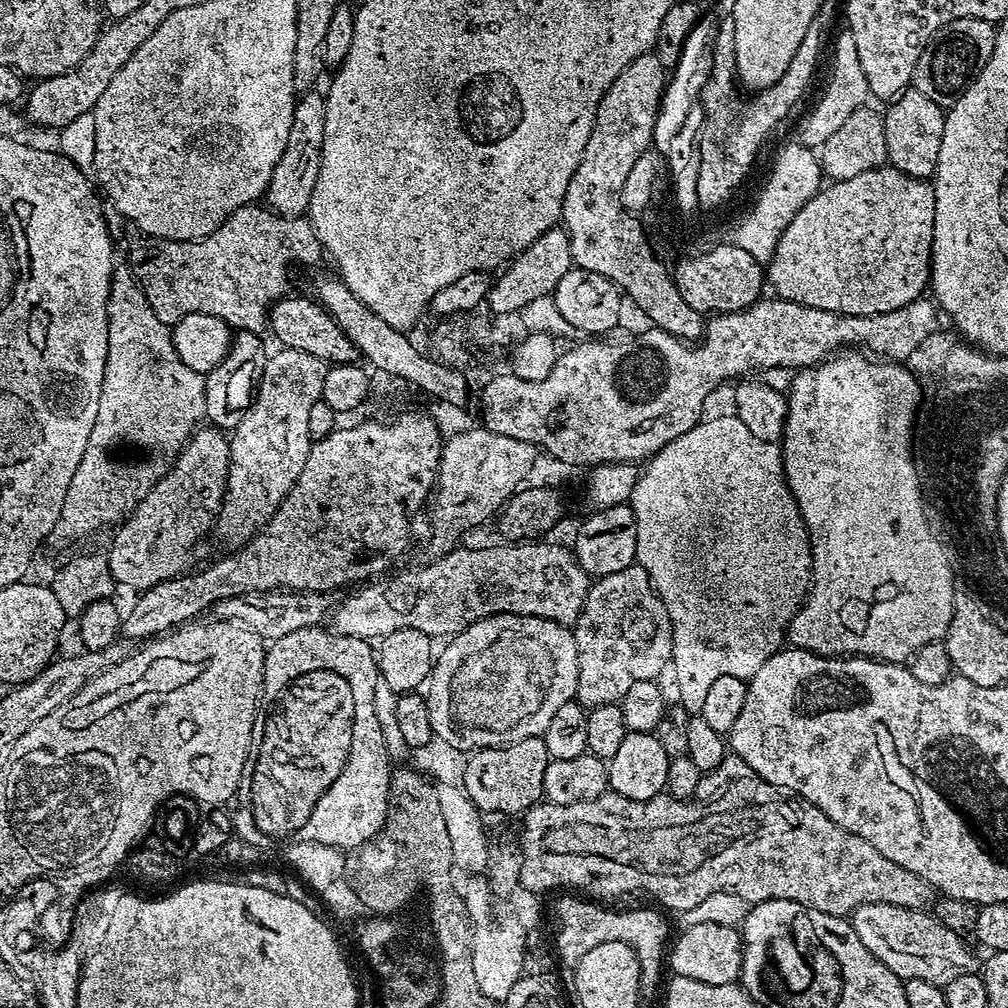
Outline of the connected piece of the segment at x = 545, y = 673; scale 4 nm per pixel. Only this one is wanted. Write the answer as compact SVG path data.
M502 614L500 616L488 616L486 619L472 623L463 631L456 633L433 659L431 670L426 680L419 686L427 702L430 726L433 737L448 742L457 750L472 753L488 748L508 747L514 742L520 742L525 738L543 737L546 727L554 718L555 711L564 706L566 702L575 699L578 682L578 658L575 633L565 624L550 622L549 619L534 618L532 615Z

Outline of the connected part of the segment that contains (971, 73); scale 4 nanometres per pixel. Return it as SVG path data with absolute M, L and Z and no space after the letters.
M973 16L958 18L942 26L922 50L918 66L914 66L911 87L926 94L926 98L938 102L940 108L951 108L954 102L958 102L962 93L975 82L986 62L990 62L996 45L996 29L997 25L993 21Z

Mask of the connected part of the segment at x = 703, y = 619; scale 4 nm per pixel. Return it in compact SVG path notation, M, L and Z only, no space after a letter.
M728 414L728 416L716 416L713 420L709 418L701 419L700 423L696 424L690 430L686 430L686 434L682 434L678 438L674 438L667 444L663 450L656 453L643 465L638 482L632 491L632 498L630 507L632 513L636 518L636 563L643 566L646 574L650 578L652 587L664 600L666 610L670 614L670 622L672 623L672 663L670 665L671 671L676 671L676 688L680 691L680 704L688 711L688 714L698 714L702 710L702 701L706 699L706 694L710 691L710 685L716 681L717 678L723 678L724 675L730 674L733 678L742 678L745 681L758 671L762 662L766 662L766 658L770 658L773 654L780 651L786 644L786 633L788 630L788 623L792 621L792 616L795 612L800 610L800 605L804 603L812 583L812 543L808 540L808 531L804 525L802 514L798 510L796 500L792 496L791 490L788 488L788 483L784 477L784 457L782 455L782 448L779 443L771 444L762 438L754 435L750 429L747 428L746 422L742 422L735 414Z

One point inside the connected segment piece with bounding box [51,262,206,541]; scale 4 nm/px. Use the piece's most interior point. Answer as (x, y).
(151, 404)

